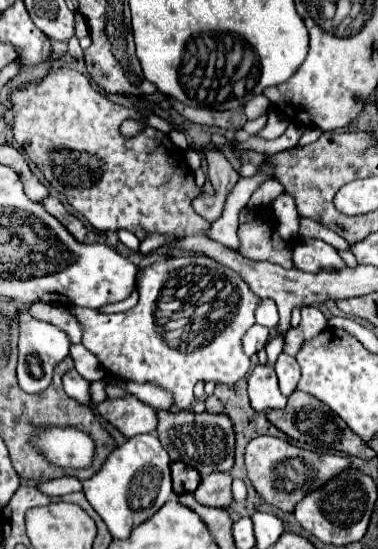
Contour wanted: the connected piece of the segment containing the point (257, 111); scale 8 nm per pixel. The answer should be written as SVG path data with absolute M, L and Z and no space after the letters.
M256 96L254 102L248 102L244 108L246 108L248 120L254 120L254 118L258 118L258 116L262 116L262 114L268 114L270 102L268 102L264 96Z

